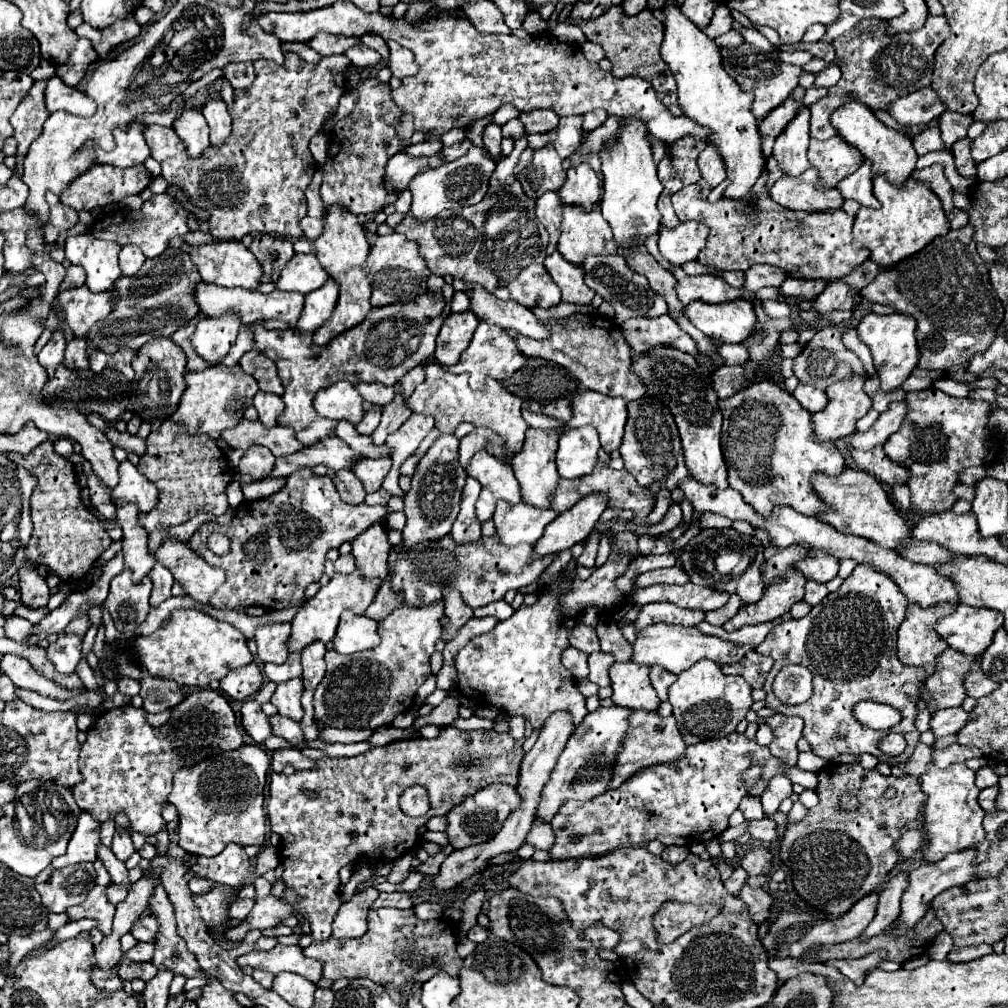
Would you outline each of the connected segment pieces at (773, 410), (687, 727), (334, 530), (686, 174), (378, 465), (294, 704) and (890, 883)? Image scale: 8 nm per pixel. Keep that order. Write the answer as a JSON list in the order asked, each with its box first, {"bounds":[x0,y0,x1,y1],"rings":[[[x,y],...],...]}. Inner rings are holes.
[{"bounds":[718,382,844,516],"rings":[[[756,382],[726,400],[718,400],[724,416],[722,450],[728,466],[730,488],[738,490],[756,512],[770,516],[772,506],[790,506],[806,516],[816,516],[822,502],[810,486],[814,472],[838,474],[844,470],[844,458],[830,442],[818,444],[812,438],[812,420],[798,400],[774,382]]]},{"bounds":[668,660,752,744],"rings":[[[702,660],[696,662],[690,670],[684,670],[678,680],[668,688],[668,700],[672,704],[672,714],[678,720],[678,730],[686,744],[698,744],[706,740],[716,740],[732,734],[746,718],[746,712],[752,706],[752,688],[746,686],[744,678],[726,676],[714,662]]]},{"bounds":[190,468,388,610],"rings":[[[302,468],[288,478],[286,488],[280,492],[262,502],[246,502],[240,506],[226,526],[202,524],[190,538],[190,546],[210,566],[226,572],[226,582],[210,598],[214,608],[262,606],[266,610],[286,610],[302,604],[306,586],[320,580],[326,550],[354,540],[388,512],[388,506],[352,506],[342,502],[328,476],[316,476],[310,468]],[[212,532],[222,532],[230,538],[228,554],[218,556],[208,550],[206,542]]]},{"bounds":[658,136,708,194],"rings":[[[686,136],[678,142],[672,142],[668,146],[666,156],[658,164],[658,178],[662,186],[674,194],[682,186],[696,184],[700,180],[696,160],[706,146],[708,142],[702,142],[694,136]]]},{"bounds":[352,458,392,492],"rings":[[[362,458],[352,472],[356,474],[356,478],[362,482],[366,492],[376,492],[380,490],[380,484],[384,480],[384,476],[388,474],[392,466],[390,458],[380,458],[380,460],[372,460],[372,458]]]},{"bounds":[270,678,304,722],"rings":[[[294,678],[294,680],[278,684],[270,702],[278,708],[278,714],[300,722],[304,716],[300,696],[302,696],[302,680]]]},{"bounds":[860,870,908,938],"rings":[[[900,870],[896,874],[890,876],[890,880],[886,880],[882,892],[880,892],[880,902],[878,902],[878,912],[874,916],[874,922],[868,924],[868,928],[864,930],[864,934],[860,938],[870,938],[876,936],[878,932],[882,932],[888,924],[892,924],[898,914],[900,914],[900,898],[906,890],[906,882],[908,882],[908,870]]]}]

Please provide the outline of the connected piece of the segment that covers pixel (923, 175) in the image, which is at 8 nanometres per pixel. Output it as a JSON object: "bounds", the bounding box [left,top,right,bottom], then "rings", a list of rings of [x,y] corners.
{"bounds":[912,164,954,212],"rings":[[[934,164],[934,166],[922,168],[922,170],[914,170],[912,174],[914,174],[914,176],[912,176],[914,180],[926,182],[926,184],[930,186],[930,190],[942,200],[944,212],[952,212],[952,210],[954,210],[954,204],[952,204],[952,186],[950,186],[950,182],[948,182],[946,176],[944,176],[942,166]]]}

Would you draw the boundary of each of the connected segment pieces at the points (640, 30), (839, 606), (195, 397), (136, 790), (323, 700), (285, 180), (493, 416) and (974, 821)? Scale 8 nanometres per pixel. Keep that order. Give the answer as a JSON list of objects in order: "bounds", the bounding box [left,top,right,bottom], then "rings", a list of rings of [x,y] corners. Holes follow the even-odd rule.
[{"bounds":[580,6,682,114],"rings":[[[612,6],[606,14],[600,18],[594,18],[586,24],[580,26],[588,40],[600,44],[608,56],[608,60],[614,64],[612,74],[616,78],[626,78],[626,76],[638,76],[646,82],[652,84],[652,88],[658,92],[658,98],[664,102],[664,106],[674,114],[682,114],[678,106],[678,96],[676,96],[676,80],[668,68],[668,64],[660,58],[660,46],[664,38],[664,24],[654,18],[650,8],[644,8],[636,16],[626,16],[622,14],[620,6]]]},{"bounds":[756,566,926,766],"rings":[[[856,566],[854,572],[842,582],[842,586],[836,592],[830,592],[818,606],[814,606],[808,616],[778,624],[768,634],[766,642],[756,646],[758,654],[770,656],[774,660],[774,666],[764,682],[768,708],[786,716],[800,716],[804,720],[802,736],[810,742],[816,756],[832,760],[842,752],[868,752],[890,766],[896,766],[900,760],[908,762],[912,756],[920,740],[920,734],[914,728],[918,714],[916,702],[920,700],[920,686],[926,678],[922,670],[902,666],[896,656],[896,632],[904,620],[906,606],[906,596],[890,578],[886,578],[886,574],[878,574],[870,566]],[[788,664],[806,666],[814,676],[814,690],[806,704],[784,706],[772,692],[774,676]],[[860,700],[894,706],[902,714],[900,724],[892,726],[892,730],[872,730],[862,726],[852,714]],[[888,732],[898,732],[906,738],[908,746],[904,754],[892,758],[878,750],[878,740]],[[834,734],[840,734],[840,738],[834,740]]]},{"bounds":[168,364,260,440],"rings":[[[218,364],[202,372],[192,372],[192,374],[188,372],[184,380],[186,380],[186,390],[178,402],[176,412],[168,416],[168,420],[184,424],[188,434],[206,434],[212,440],[220,438],[220,434],[226,428],[234,428],[244,418],[244,408],[252,404],[254,394],[260,390],[256,380],[250,374],[246,374],[240,366],[226,368]]]},{"bounds":[72,690,242,836],"rings":[[[200,690],[184,698],[176,708],[172,708],[172,718],[160,728],[150,726],[146,722],[146,716],[148,714],[142,708],[124,706],[106,710],[96,718],[96,722],[88,730],[88,740],[80,748],[80,772],[84,776],[84,782],[74,786],[72,794],[76,804],[82,810],[94,814],[94,818],[98,818],[100,822],[114,818],[118,812],[126,812],[126,816],[130,818],[130,828],[134,832],[150,836],[166,828],[160,812],[166,796],[172,790],[174,772],[182,766],[194,766],[194,762],[202,762],[202,758],[218,754],[218,750],[236,750],[238,746],[242,746],[242,732],[236,726],[236,716],[228,700],[216,690]]]},{"bounds":[314,602,444,728],"rings":[[[444,602],[430,606],[400,606],[378,622],[382,642],[366,652],[338,654],[326,652],[326,676],[314,694],[316,718],[334,728],[382,728],[392,724],[400,712],[414,706],[418,688],[430,676],[430,656],[440,640],[440,618]]]},{"bounds":[144,52,348,240],"rings":[[[286,52],[286,66],[278,66],[276,62],[270,62],[270,60],[256,60],[254,62],[254,70],[256,70],[256,80],[248,86],[248,90],[244,92],[244,100],[242,100],[242,90],[234,90],[234,104],[230,108],[230,116],[232,116],[232,134],[230,138],[226,138],[226,142],[222,146],[208,146],[204,150],[204,154],[200,158],[190,158],[186,154],[186,146],[184,142],[178,138],[178,134],[174,134],[172,128],[164,128],[164,126],[158,126],[158,124],[150,124],[146,130],[144,130],[144,136],[146,136],[146,142],[152,150],[152,158],[158,160],[162,164],[162,176],[168,180],[168,184],[174,184],[178,186],[186,196],[190,196],[192,204],[206,210],[210,214],[208,218],[208,224],[210,224],[210,234],[214,238],[236,238],[236,240],[242,240],[242,236],[246,234],[254,234],[254,232],[266,232],[266,234],[274,234],[274,236],[280,236],[280,238],[288,238],[288,240],[298,240],[302,236],[302,230],[298,228],[298,222],[306,216],[306,188],[308,184],[312,182],[312,176],[316,172],[316,162],[312,158],[312,152],[308,148],[310,144],[310,138],[324,126],[330,110],[334,110],[338,106],[338,100],[340,96],[346,92],[346,70],[348,70],[348,62],[346,62],[346,56],[326,56],[322,62],[318,64],[308,64],[304,62],[298,54],[294,52]]]},{"bounds":[406,362,530,456],"rings":[[[436,362],[426,364],[426,380],[414,390],[412,398],[406,400],[406,404],[412,412],[432,416],[436,420],[434,426],[444,434],[452,434],[456,426],[462,422],[470,422],[474,426],[482,426],[496,432],[504,440],[504,448],[508,456],[514,456],[522,450],[522,444],[526,440],[526,430],[530,428],[520,414],[522,400],[518,396],[512,396],[508,390],[504,390],[500,382],[490,380],[484,392],[474,392],[468,386],[466,374],[458,374],[458,376],[450,374]]]},{"bounds":[920,762,988,864],"rings":[[[932,762],[928,764],[928,772],[920,776],[922,792],[928,796],[924,804],[924,832],[926,842],[922,844],[922,860],[934,864],[942,860],[950,852],[962,852],[962,850],[976,850],[974,862],[980,864],[986,860],[988,852],[988,838],[982,826],[984,810],[978,806],[978,794],[980,790],[974,784],[974,770],[970,770],[966,764],[952,764],[946,770],[936,768]]]}]

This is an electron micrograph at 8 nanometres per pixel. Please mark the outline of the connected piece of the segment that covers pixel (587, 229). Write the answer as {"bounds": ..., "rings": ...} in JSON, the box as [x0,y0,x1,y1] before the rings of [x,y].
{"bounds":[558,206,618,266],"rings":[[[564,206],[562,236],[558,242],[558,252],[572,264],[582,266],[590,254],[618,254],[618,244],[614,242],[610,224],[600,212],[584,212],[578,206]]]}

